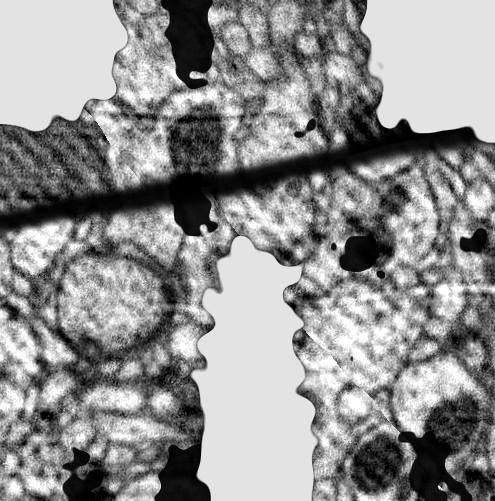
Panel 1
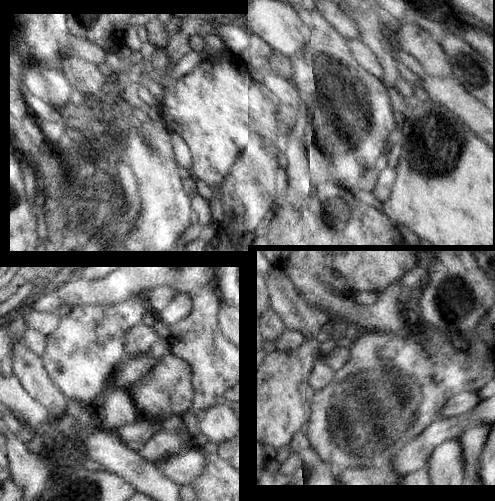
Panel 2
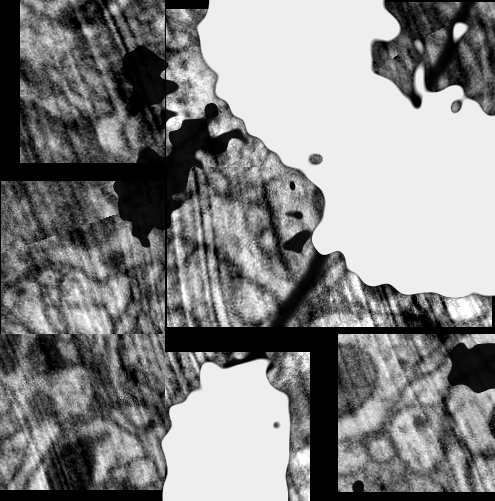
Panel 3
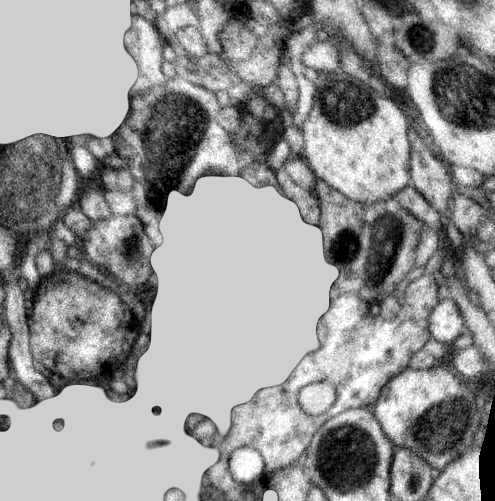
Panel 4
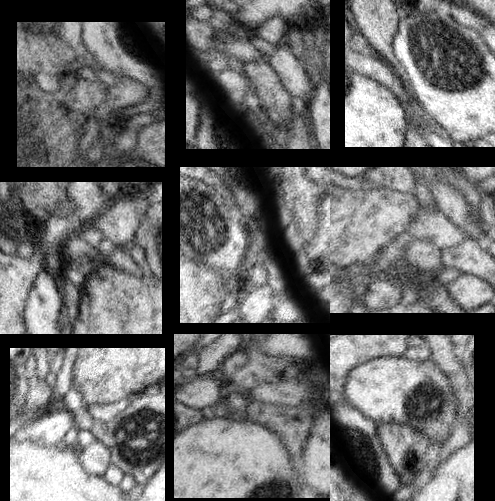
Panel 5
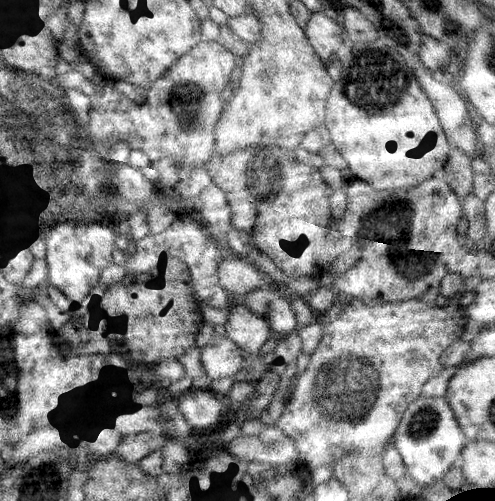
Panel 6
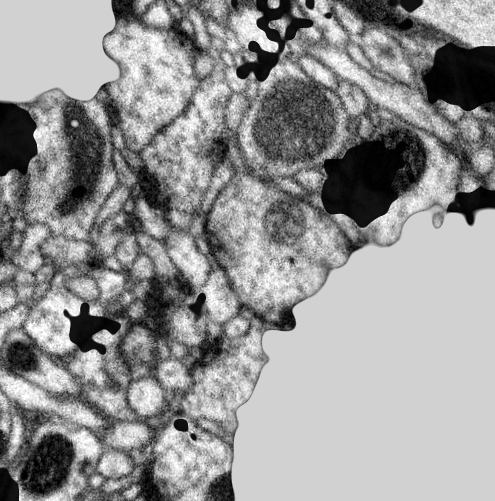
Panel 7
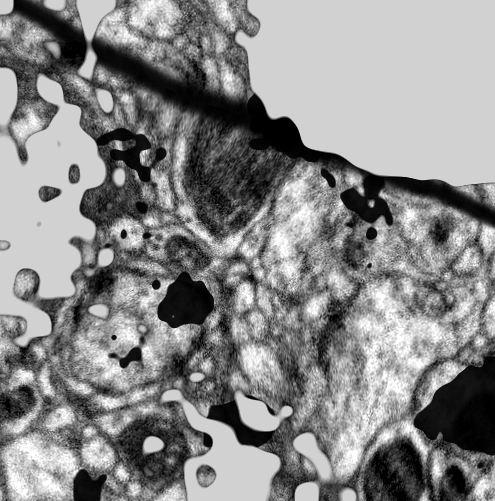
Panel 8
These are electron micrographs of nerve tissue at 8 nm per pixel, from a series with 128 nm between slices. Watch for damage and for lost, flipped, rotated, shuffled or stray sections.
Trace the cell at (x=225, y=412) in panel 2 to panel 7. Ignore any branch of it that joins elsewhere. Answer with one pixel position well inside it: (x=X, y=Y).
(x=172, y=374)

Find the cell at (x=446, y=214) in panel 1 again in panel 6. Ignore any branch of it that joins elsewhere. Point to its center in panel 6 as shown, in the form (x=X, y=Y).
(x=456, y=171)

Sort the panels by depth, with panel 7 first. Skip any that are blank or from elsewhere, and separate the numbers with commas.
7, 2, 3, 6, 1, 4, 8, 5

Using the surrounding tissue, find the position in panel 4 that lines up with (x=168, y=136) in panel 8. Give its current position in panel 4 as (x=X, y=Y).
(x=121, y=138)

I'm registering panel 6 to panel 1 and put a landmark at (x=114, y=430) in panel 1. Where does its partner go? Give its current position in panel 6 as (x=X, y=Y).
(x=171, y=443)

